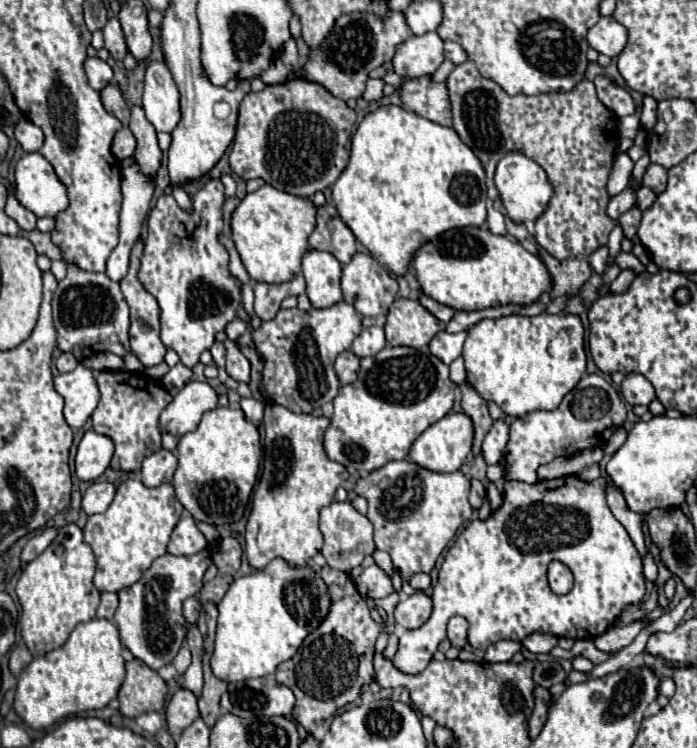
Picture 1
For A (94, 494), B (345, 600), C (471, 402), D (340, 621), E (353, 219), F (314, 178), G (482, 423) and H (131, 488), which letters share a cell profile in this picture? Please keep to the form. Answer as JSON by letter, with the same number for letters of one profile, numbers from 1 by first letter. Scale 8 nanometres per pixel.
{"A":1,"B":2,"C":3,"D":2,"E":4,"F":5,"G":3,"H":6}

